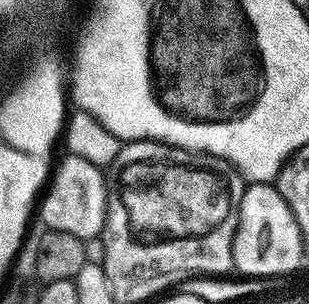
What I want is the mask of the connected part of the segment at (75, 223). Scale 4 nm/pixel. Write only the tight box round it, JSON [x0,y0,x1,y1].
[39,153,109,240]

